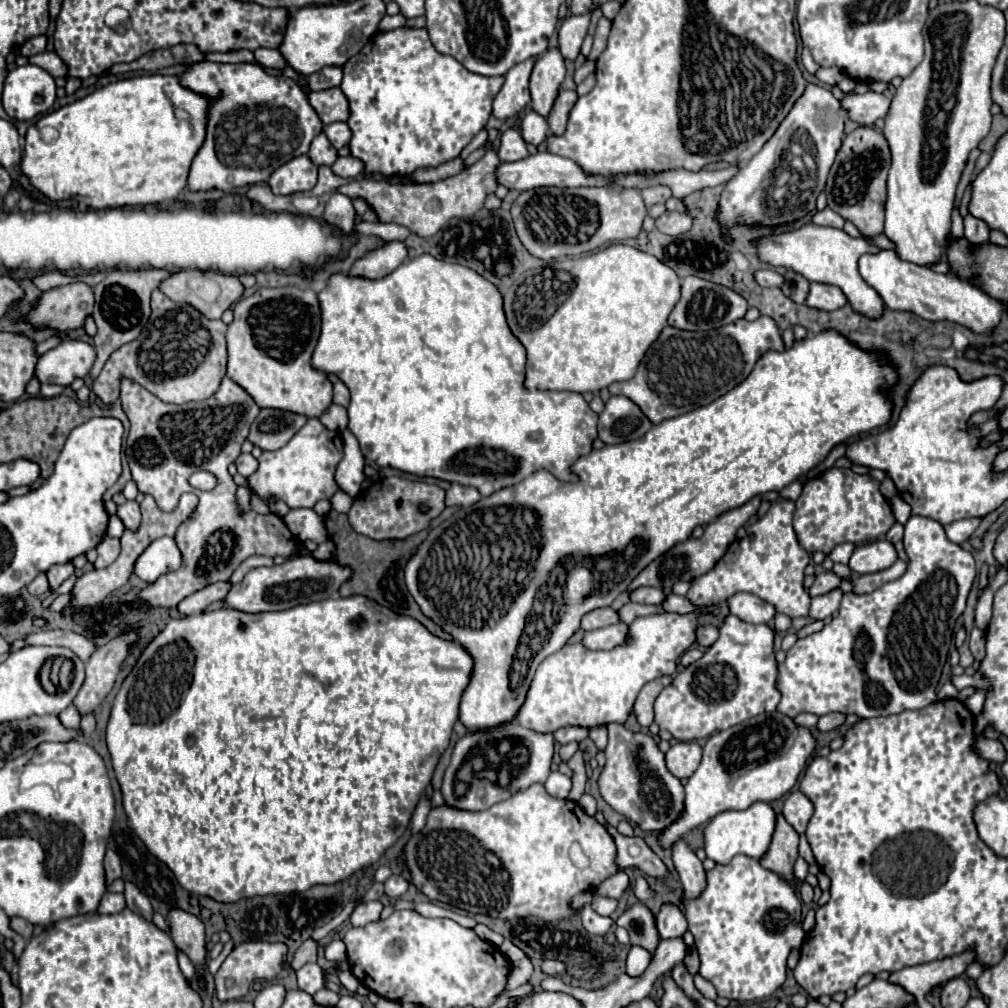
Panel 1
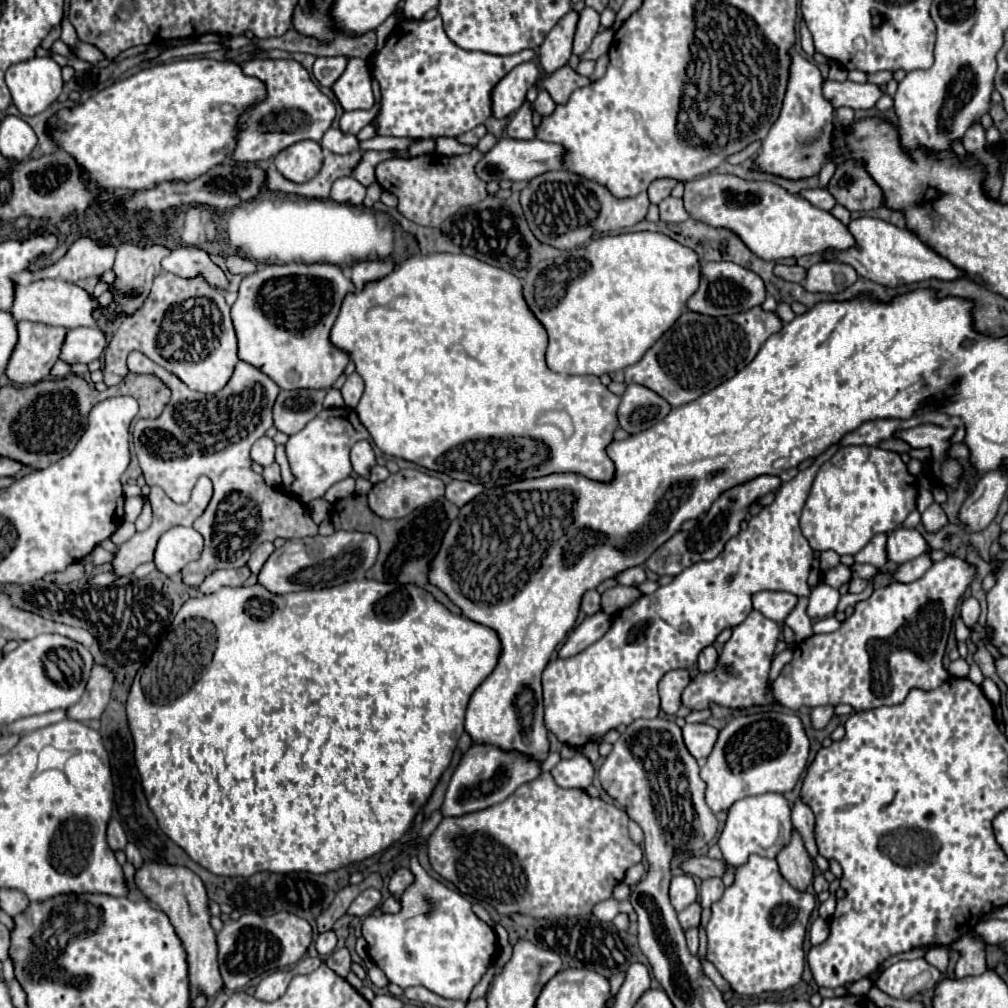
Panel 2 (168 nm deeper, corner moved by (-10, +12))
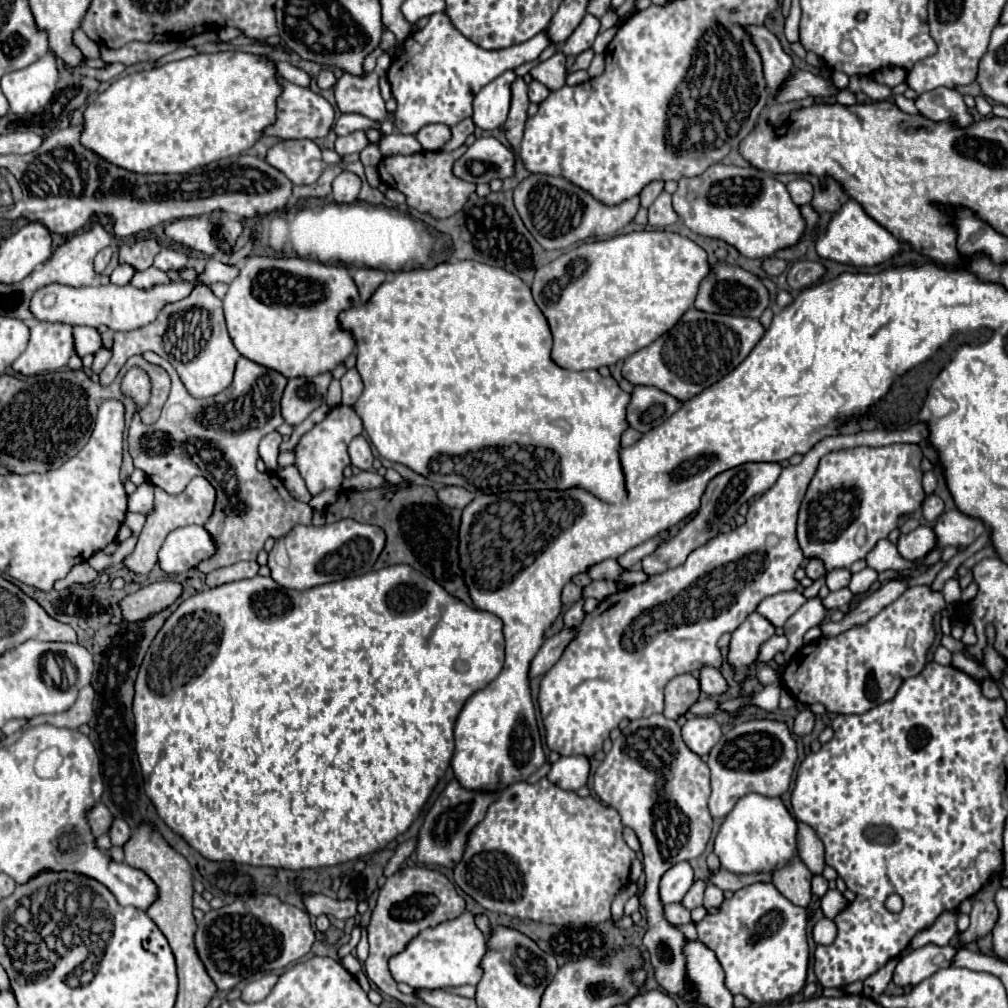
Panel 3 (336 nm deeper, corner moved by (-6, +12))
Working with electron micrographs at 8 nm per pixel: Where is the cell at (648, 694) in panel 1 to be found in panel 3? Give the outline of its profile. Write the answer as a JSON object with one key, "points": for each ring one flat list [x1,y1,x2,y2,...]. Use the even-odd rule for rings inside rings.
{"points":[[692,674,674,676,664,688,664,698,666,698,664,716,676,720,678,716,686,714,686,710,698,700,698,694,700,694,700,684]]}

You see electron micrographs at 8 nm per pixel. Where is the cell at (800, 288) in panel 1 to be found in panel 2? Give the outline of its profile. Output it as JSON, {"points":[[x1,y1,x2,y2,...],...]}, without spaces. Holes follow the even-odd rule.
{"points":[[776,264,774,266,774,274,782,280,788,280,788,282,802,282,806,278,806,270,802,266,786,266,786,264]]}

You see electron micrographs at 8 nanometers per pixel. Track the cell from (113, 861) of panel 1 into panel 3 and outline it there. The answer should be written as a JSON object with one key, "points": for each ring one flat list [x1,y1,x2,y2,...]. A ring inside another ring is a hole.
{"points":[[100,804,100,806,90,810,88,820,90,820,90,826,92,826,92,834,98,838,102,834,108,834,110,824,114,822,114,816,110,814,110,810,104,804]]}

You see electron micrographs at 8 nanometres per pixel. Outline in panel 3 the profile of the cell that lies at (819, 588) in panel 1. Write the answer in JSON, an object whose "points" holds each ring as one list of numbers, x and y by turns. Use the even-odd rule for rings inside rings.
{"points":[[836,568,836,570,832,570,832,572,828,572,828,576,826,576,826,586,830,588,830,590,840,590,840,588,844,588,844,586,848,586,850,584,850,570,846,570,846,568]]}

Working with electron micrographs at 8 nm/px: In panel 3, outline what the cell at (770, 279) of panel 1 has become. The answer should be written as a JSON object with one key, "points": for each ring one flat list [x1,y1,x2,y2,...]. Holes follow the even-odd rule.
{"points":[[848,200,840,212,832,216,832,220,826,226,826,232,816,238,816,254,824,260,834,260,840,264,856,266,856,268,870,268,874,264,888,262,890,258,898,256,902,246,900,242,874,218,870,218,864,208,856,200]]}

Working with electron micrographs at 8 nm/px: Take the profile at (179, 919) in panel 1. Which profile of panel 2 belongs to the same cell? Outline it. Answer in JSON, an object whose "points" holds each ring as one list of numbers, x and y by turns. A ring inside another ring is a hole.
{"points":[[144,862,142,868,134,874,134,884,138,892,150,902,156,904,174,926,184,952,188,960,188,978,190,978,190,998,206,996,212,998,222,990,222,976,218,972,218,960,216,960,216,944,214,936,216,932,210,926,208,916,208,896,202,880,188,870,186,866,172,866,172,864,160,864,160,862]]}

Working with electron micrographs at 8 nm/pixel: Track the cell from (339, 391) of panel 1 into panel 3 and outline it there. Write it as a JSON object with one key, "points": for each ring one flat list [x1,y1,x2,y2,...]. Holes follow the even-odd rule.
{"points":[[350,368,342,376,340,384,342,384,342,404,352,406,358,400,358,396,362,394,362,378,360,378,358,370,356,368]]}

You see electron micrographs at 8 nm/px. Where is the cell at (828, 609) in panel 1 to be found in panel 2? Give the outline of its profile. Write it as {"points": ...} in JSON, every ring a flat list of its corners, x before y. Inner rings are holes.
{"points":[[818,584,816,588,812,588,810,604,806,608,806,614,810,618,832,616,836,612,838,600,840,600,840,592,836,588,830,588,828,584]]}

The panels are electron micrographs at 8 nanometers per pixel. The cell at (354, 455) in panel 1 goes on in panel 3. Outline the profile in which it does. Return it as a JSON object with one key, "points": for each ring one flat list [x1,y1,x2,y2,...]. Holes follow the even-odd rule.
{"points":[[356,436,350,446,348,446,348,454,350,454,350,462,354,468,358,470,372,470,372,448,366,442,364,436]]}

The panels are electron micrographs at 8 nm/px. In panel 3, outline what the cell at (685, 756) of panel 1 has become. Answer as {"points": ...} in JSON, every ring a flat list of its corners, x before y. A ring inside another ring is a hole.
{"points":[[710,716,688,718,688,722,682,726,682,738,686,746,698,756,706,756,712,750,712,746,720,740,720,736,720,726]]}

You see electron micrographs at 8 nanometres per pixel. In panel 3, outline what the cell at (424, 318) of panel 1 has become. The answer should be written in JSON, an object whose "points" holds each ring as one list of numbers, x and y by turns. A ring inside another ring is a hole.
{"points":[[458,260,456,264,440,262,434,268,400,270,396,272,394,280,380,284,368,302,362,302,358,306,344,310,340,314,340,328,352,332,356,340,356,348,358,348,356,370,360,372,364,382,364,392,356,400,354,410,362,418,366,434,382,458,404,464,432,482,440,482,448,486,450,484,464,486,472,492,494,494,494,492,510,492,510,490,544,490,544,488,566,490,572,486,580,486,604,502,612,504,622,500,626,488,624,488,624,474,618,458,618,448,620,448,620,436,628,428,626,404,630,400,630,394,620,390,618,382,612,376,602,378,596,370,572,372,552,362,550,358,552,334,550,334,548,322,540,312,540,308,534,304,530,288,512,272,506,272,502,268,494,268,488,264,478,264,474,260],[554,420,568,422,566,438,562,440,562,444,542,442,542,422,554,422]]}

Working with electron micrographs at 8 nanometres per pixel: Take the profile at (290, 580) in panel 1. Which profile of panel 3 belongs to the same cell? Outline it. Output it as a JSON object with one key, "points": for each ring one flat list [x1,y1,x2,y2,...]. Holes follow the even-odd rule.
{"points":[[340,520,326,526,296,526,284,538,278,538,268,554,270,578,282,588,306,590,320,584,360,576,372,570,384,548,384,530,354,520]]}

